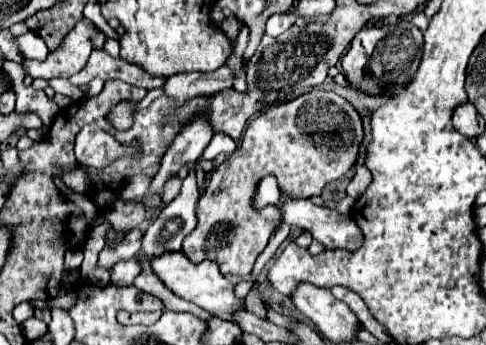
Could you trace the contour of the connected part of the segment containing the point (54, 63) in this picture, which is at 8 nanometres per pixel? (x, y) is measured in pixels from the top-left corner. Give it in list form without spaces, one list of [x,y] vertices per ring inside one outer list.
[[[82,18],[62,40],[62,44],[48,54],[46,60],[24,60],[22,68],[26,76],[32,80],[44,78],[70,78],[72,74],[80,72],[90,56],[92,50],[102,48],[106,42],[102,30],[90,22],[88,18]]]

